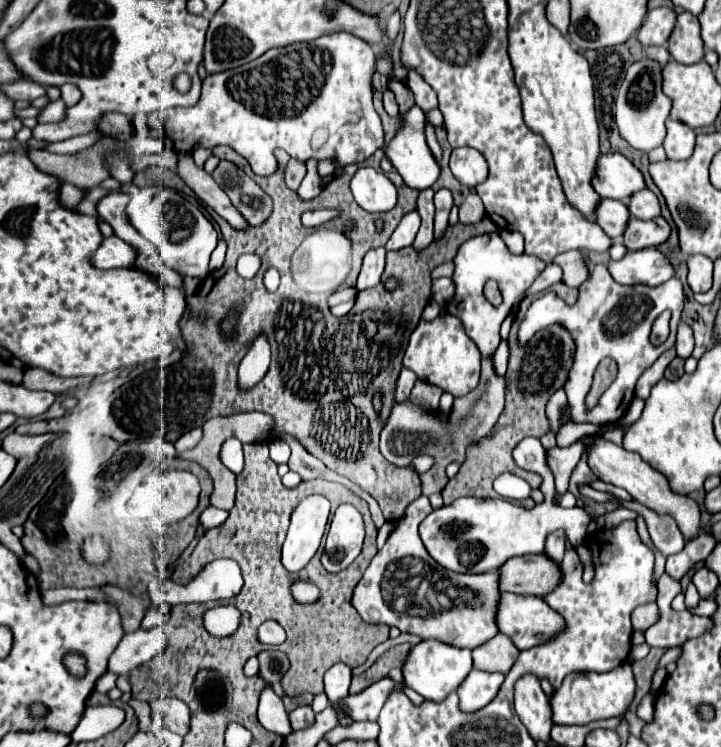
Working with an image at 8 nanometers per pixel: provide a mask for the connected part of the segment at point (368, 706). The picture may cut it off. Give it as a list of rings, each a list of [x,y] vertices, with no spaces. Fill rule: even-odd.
[[[385,676],[383,680],[377,680],[375,684],[365,688],[363,692],[347,696],[345,700],[341,700],[341,704],[337,704],[337,708],[343,708],[347,714],[351,714],[353,720],[377,720],[379,710],[383,708],[389,694],[403,688],[403,682],[395,682],[389,676]]]

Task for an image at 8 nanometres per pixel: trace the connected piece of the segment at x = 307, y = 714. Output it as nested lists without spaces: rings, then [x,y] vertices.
[[[303,704],[303,706],[297,706],[291,714],[289,714],[289,720],[291,720],[291,726],[295,730],[303,730],[303,728],[309,728],[313,722],[315,722],[315,712],[311,710],[311,706]]]

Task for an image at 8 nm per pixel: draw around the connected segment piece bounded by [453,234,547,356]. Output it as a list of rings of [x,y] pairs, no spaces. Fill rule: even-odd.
[[[481,234],[481,236],[469,238],[465,244],[461,244],[461,248],[455,256],[455,274],[453,274],[457,316],[461,318],[467,336],[477,344],[477,348],[481,350],[483,356],[489,356],[497,350],[497,346],[501,342],[501,336],[499,336],[501,322],[511,312],[511,308],[525,298],[525,292],[535,282],[535,278],[543,272],[545,266],[547,264],[537,256],[511,254],[499,234]],[[487,280],[495,280],[499,284],[503,302],[497,308],[493,308],[483,294],[483,286]]]

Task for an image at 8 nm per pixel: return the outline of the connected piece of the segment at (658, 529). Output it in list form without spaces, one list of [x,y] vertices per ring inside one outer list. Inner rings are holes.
[[[621,502],[623,506],[635,510],[637,514],[641,514],[647,522],[647,528],[649,528],[649,534],[651,534],[651,540],[655,544],[655,548],[667,558],[671,554],[677,554],[683,550],[685,542],[683,542],[683,536],[675,524],[675,520],[671,516],[657,516],[655,512],[651,512],[649,508],[637,504],[637,502]]]

